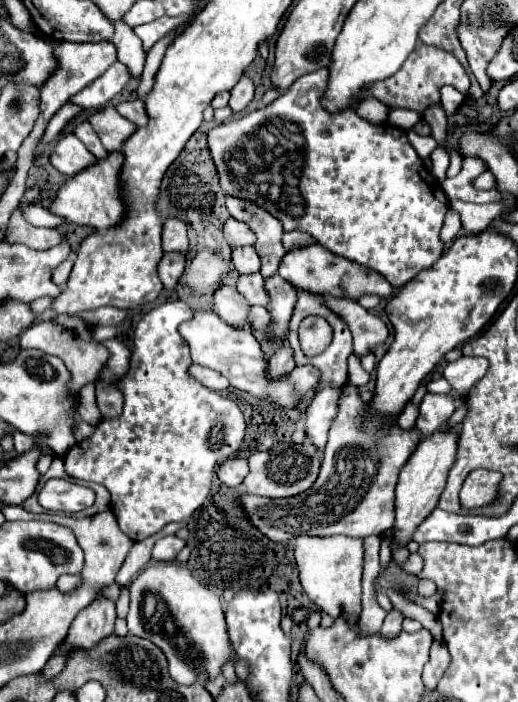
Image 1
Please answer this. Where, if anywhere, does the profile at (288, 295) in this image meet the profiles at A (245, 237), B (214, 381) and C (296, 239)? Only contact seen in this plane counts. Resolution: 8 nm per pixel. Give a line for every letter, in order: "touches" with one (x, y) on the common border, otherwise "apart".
A: apart
B: apart
C: apart

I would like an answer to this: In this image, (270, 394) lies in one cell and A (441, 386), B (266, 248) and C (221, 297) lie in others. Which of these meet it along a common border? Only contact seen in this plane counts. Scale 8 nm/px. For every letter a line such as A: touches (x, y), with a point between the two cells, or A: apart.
A: apart
B: apart
C: touches (227, 322)

